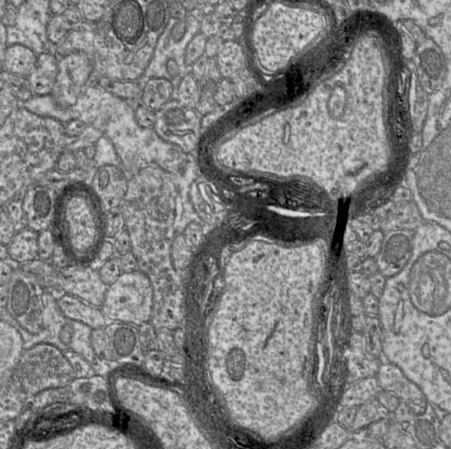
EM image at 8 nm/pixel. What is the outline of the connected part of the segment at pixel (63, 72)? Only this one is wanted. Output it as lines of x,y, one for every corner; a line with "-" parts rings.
75,52
58,59
58,75
51,95
58,106
74,105
85,86
90,83
92,64
86,54

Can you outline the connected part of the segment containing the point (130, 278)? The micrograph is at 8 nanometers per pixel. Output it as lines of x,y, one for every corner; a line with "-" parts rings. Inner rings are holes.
140,270
123,272
108,286
101,310
109,321
121,321
137,327
150,322
153,288

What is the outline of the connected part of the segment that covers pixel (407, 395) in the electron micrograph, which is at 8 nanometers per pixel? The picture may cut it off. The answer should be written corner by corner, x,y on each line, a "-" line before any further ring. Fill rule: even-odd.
381,359
376,377
382,390
394,394
399,400
425,400
421,389
415,383
411,382
395,364

